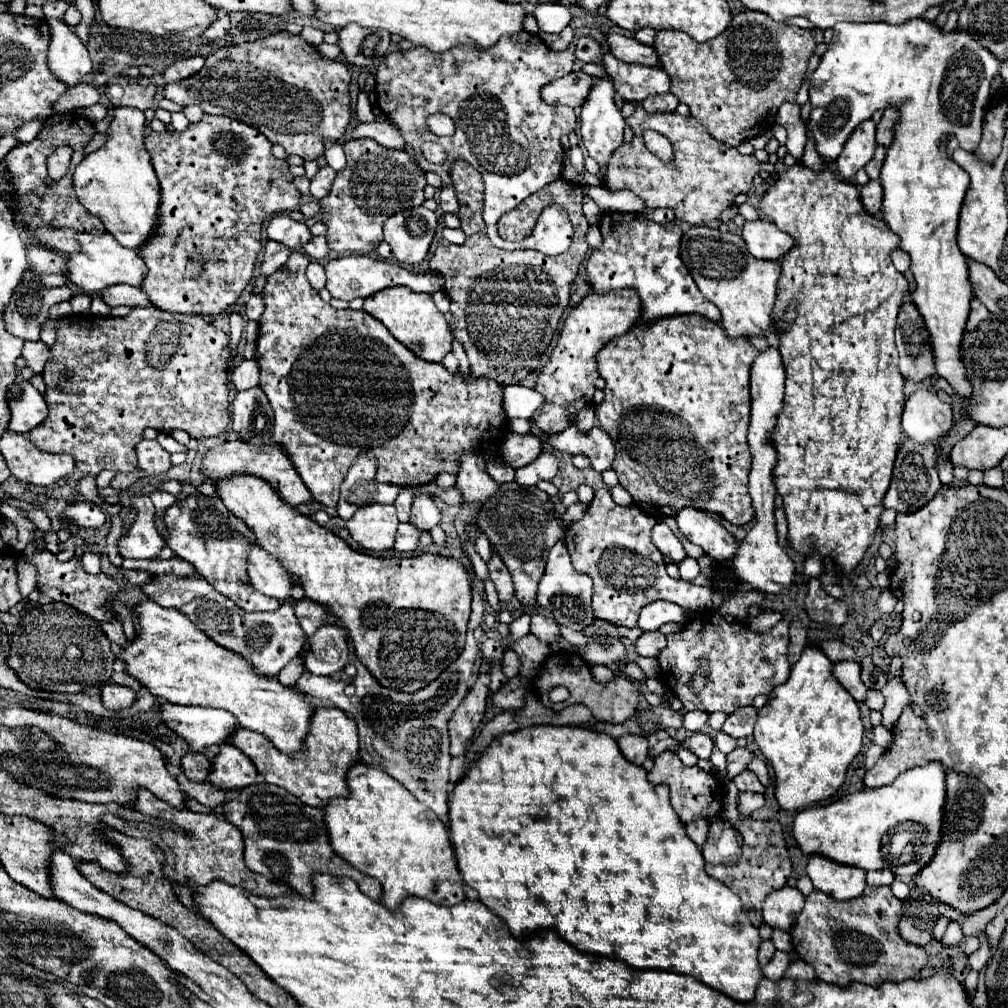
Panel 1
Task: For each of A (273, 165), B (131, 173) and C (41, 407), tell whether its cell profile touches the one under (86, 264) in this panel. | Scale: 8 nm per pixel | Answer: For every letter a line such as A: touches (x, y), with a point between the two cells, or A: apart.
A: touches (145, 265)
B: touches (120, 243)
C: apart

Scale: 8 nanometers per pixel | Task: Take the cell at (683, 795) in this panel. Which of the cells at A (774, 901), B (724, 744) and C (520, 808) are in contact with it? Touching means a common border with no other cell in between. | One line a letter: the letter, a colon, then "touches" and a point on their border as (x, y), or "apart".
A: apart
B: apart
C: touches (668, 796)

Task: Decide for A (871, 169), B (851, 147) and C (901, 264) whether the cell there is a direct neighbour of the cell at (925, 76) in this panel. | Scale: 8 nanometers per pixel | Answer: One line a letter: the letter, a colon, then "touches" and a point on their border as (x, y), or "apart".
A: touches (882, 164)
B: touches (848, 137)
C: touches (908, 256)

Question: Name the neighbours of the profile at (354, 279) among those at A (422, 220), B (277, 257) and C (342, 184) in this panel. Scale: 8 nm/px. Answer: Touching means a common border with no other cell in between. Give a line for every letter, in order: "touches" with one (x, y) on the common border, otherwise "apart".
A: touches (401, 263)
B: apart
C: touches (357, 254)

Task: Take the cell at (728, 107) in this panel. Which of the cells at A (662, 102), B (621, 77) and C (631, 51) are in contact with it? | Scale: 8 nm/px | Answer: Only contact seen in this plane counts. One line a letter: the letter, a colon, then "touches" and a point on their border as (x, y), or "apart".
A: touches (674, 95)
B: touches (668, 76)
C: touches (658, 54)

